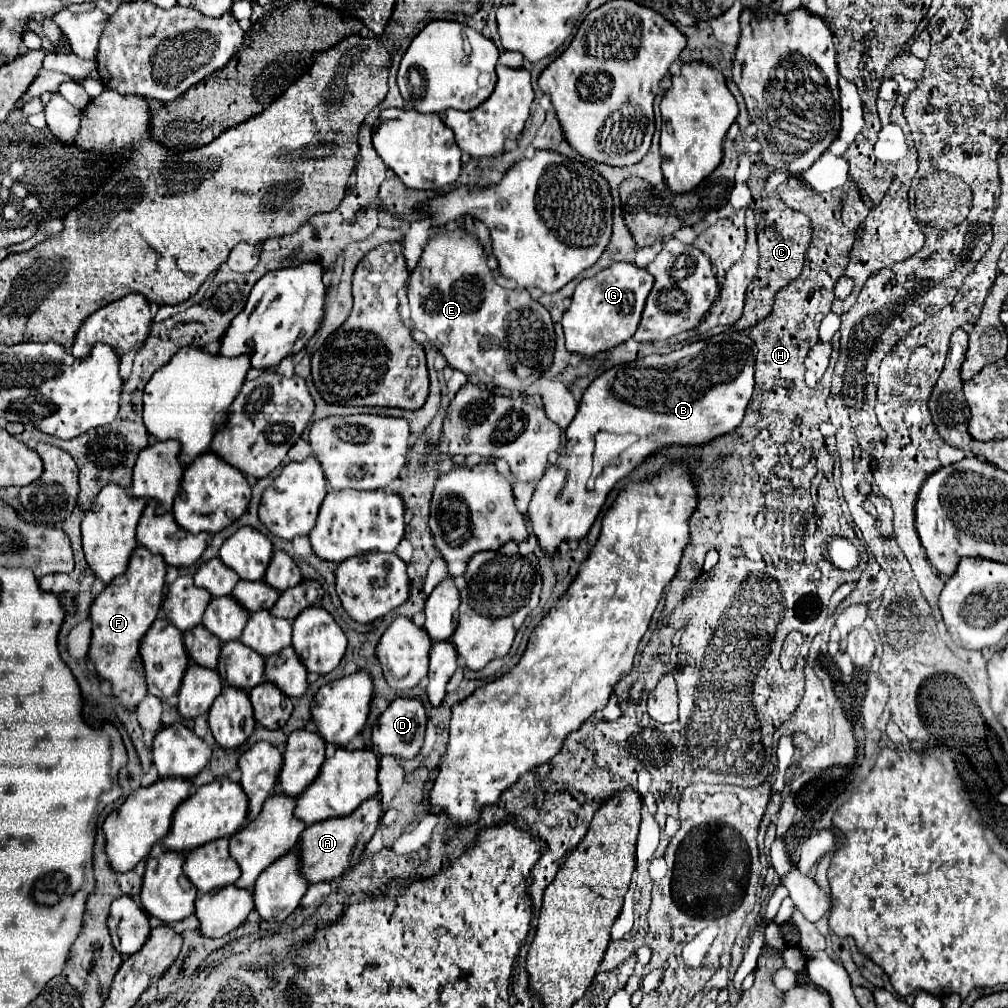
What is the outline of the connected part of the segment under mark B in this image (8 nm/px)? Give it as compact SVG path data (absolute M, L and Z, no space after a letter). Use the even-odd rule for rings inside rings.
M731 329L667 355L647 355L631 363L615 365L591 381L575 419L565 431L565 441L559 449L561 457L557 457L537 481L529 503L533 533L541 549L555 553L561 541L583 539L613 485L653 451L673 443L701 445L735 429L753 393L755 357L757 347L753 339L743 331ZM599 431L635 433L639 441L621 453L617 465L603 467L603 473L595 479L595 489L589 491L587 479L591 477L593 437Z

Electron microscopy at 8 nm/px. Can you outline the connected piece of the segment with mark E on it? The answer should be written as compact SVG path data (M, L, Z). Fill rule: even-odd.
M463 227L455 231L443 231L431 237L417 267L409 277L409 307L411 319L419 331L445 355L447 363L481 385L495 385L509 391L525 391L535 383L543 371L551 367L555 349L555 331L547 309L531 299L527 289L499 287L487 265L483 247L475 235L469 235Z

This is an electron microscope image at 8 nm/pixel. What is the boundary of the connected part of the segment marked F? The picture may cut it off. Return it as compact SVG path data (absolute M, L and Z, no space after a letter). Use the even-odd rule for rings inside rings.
M137 545L129 559L127 571L115 577L95 597L91 605L93 639L91 639L87 657L95 663L99 677L111 681L113 695L117 695L123 707L127 709L135 709L139 701L147 695L145 669L139 657L139 645L161 609L165 571L167 571L167 565L163 557L159 557L159 553L151 553L143 545Z

